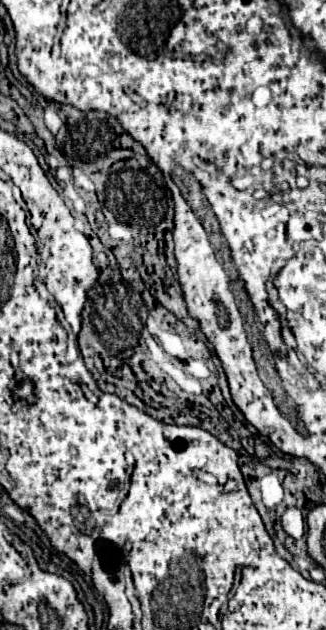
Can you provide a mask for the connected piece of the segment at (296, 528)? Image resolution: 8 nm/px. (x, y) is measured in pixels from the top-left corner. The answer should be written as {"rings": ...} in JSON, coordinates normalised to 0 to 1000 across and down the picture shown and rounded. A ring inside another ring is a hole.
{"rings":[[[880,806],[874,816],[868,816],[868,822],[862,822],[862,832],[868,832],[868,841],[893,854],[905,854],[905,857],[929,854],[929,848],[936,848],[936,829],[929,829],[929,819],[923,819],[923,813],[911,806]]]}

